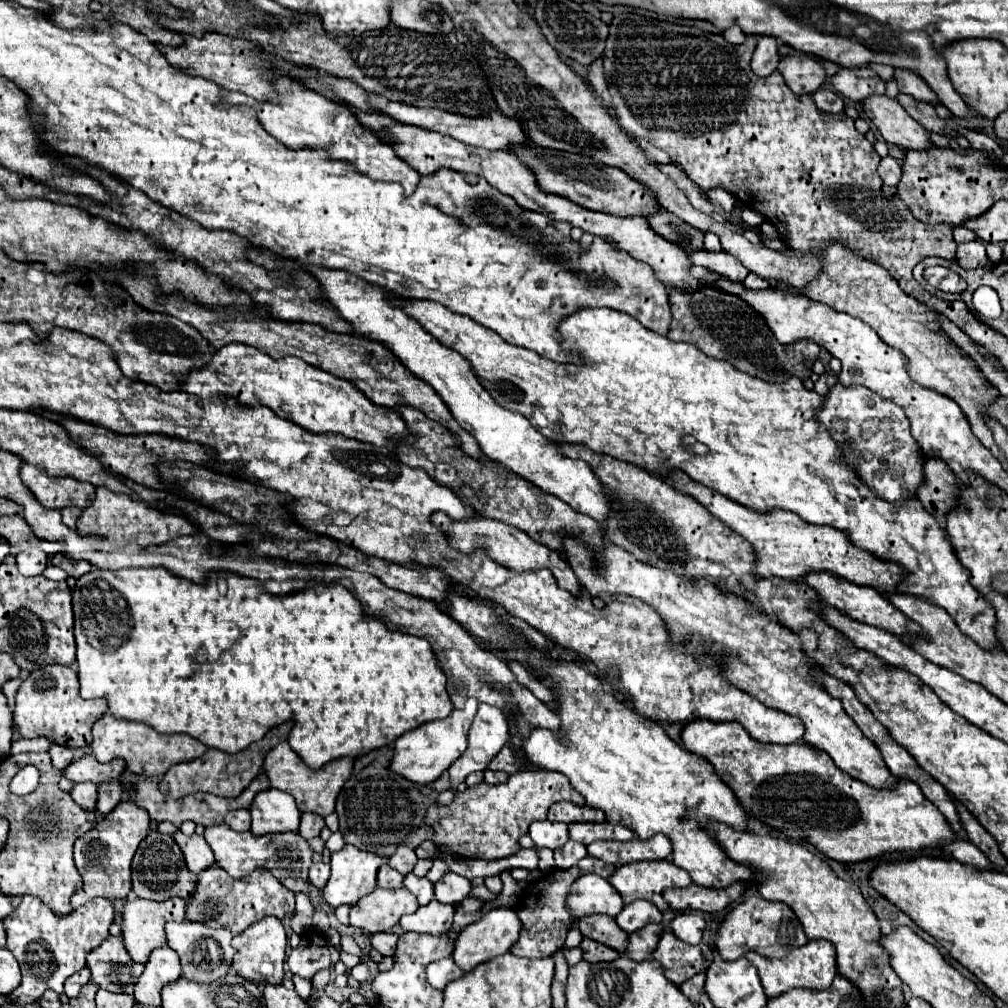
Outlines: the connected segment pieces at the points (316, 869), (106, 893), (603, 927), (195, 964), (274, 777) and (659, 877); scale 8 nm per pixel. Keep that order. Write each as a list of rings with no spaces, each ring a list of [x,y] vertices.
[[[322,861],[320,863],[312,863],[312,867],[310,867],[310,883],[314,887],[322,889],[326,885],[328,877],[330,877],[330,865],[328,863],[322,863]]]
[[[122,801],[110,815],[106,815],[98,825],[90,831],[86,831],[82,837],[76,839],[74,845],[74,863],[78,873],[84,879],[84,885],[80,891],[72,895],[72,907],[78,909],[86,901],[94,897],[106,897],[106,899],[122,899],[130,893],[130,863],[132,857],[140,845],[140,841],[148,835],[150,829],[150,817],[148,811],[138,807],[132,801]]]
[[[586,915],[578,921],[578,929],[584,937],[590,937],[598,943],[604,943],[618,953],[626,949],[628,943],[628,933],[618,927],[618,923],[612,917],[606,915]]]
[[[170,921],[166,923],[166,935],[168,935],[168,945],[178,953],[182,967],[184,967],[184,977],[196,983],[212,983],[220,977],[224,977],[234,961],[234,955],[238,951],[234,951],[234,947],[230,945],[232,941],[232,933],[230,929],[212,929],[206,927],[206,923],[198,923],[198,921]]]
[[[288,741],[278,743],[266,755],[266,761],[264,761],[266,775],[268,775],[270,785],[274,789],[282,789],[282,791],[290,793],[296,799],[296,805],[298,805],[300,811],[312,811],[312,813],[318,813],[322,817],[326,817],[326,815],[330,815],[334,811],[334,803],[336,803],[336,797],[338,797],[338,791],[342,789],[342,785],[350,777],[352,765],[354,765],[354,759],[352,757],[340,757],[340,759],[334,759],[334,761],[326,763],[326,767],[310,769],[296,755],[296,751],[288,745]]]
[[[666,859],[620,865],[608,881],[620,893],[624,903],[648,899],[662,913],[670,909],[670,905],[662,897],[662,891],[666,887],[688,887],[692,883],[690,875],[684,869]]]

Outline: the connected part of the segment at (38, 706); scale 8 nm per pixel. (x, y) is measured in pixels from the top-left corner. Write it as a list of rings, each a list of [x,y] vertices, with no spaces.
[[[46,665],[32,671],[16,693],[14,725],[22,737],[46,737],[56,745],[86,749],[92,743],[90,729],[108,711],[106,699],[82,699],[78,695],[76,671],[66,665]]]

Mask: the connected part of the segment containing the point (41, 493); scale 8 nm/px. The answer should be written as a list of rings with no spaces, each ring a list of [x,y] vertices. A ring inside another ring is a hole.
[[[22,463],[20,479],[48,509],[64,509],[70,505],[84,509],[94,499],[92,483],[84,483],[74,477],[48,477],[44,471],[28,463]]]

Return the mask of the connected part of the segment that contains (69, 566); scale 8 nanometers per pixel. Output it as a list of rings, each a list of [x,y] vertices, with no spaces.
[[[56,553],[52,557],[51,564],[60,567],[60,569],[64,569],[70,577],[76,577],[76,579],[92,569],[92,565],[88,565],[86,561],[74,561],[74,559],[68,559],[68,557],[60,555],[60,553]]]

